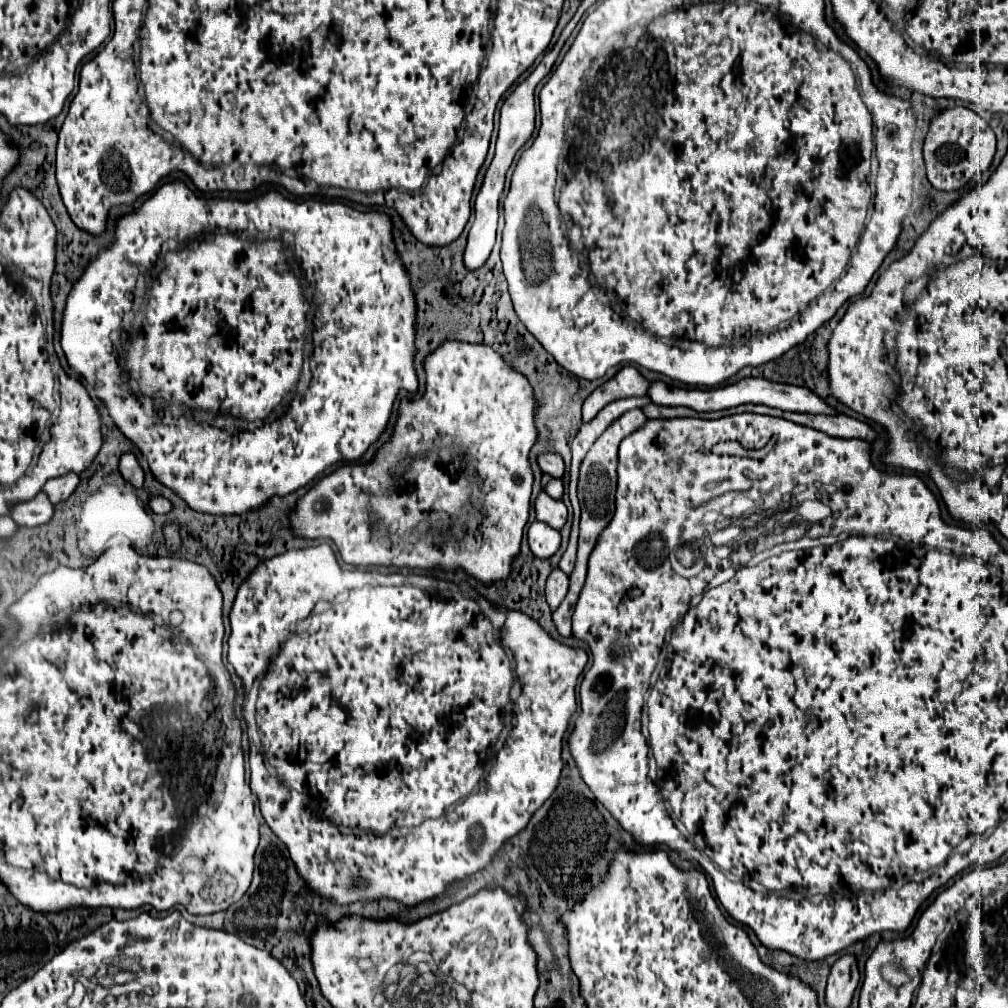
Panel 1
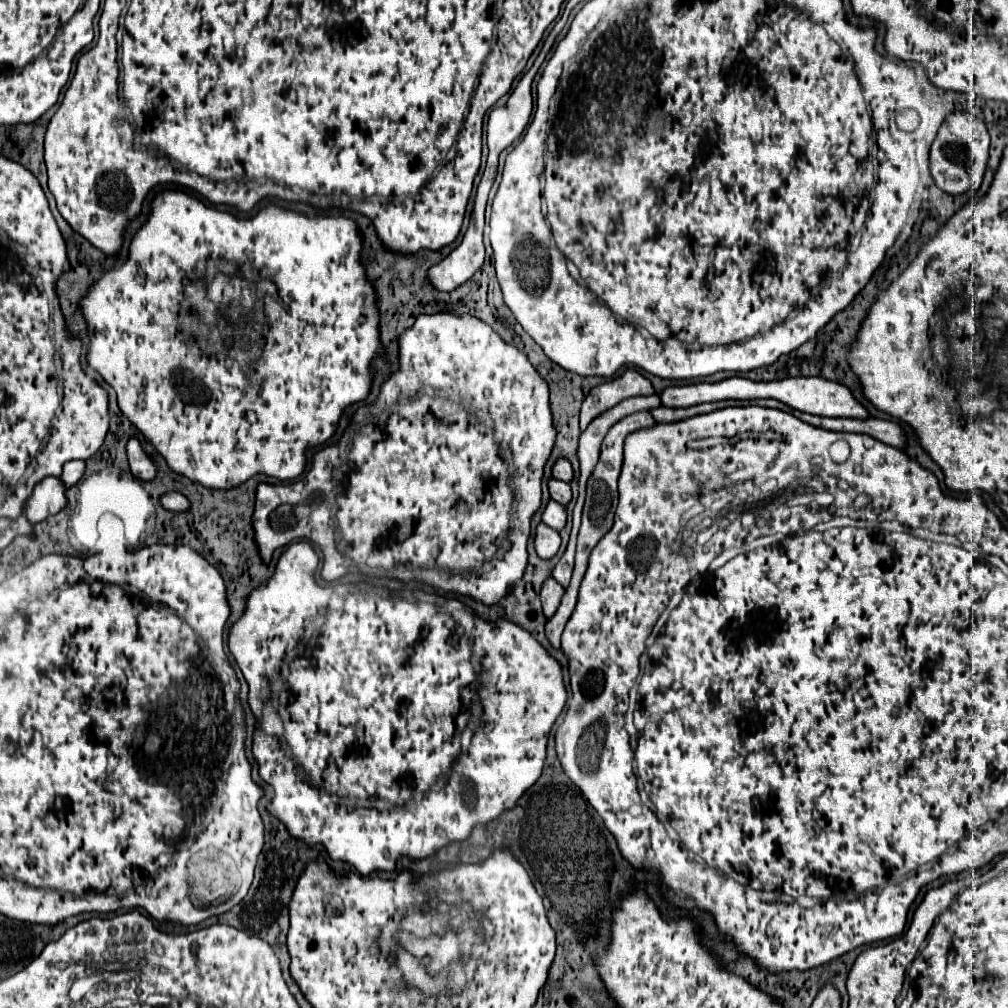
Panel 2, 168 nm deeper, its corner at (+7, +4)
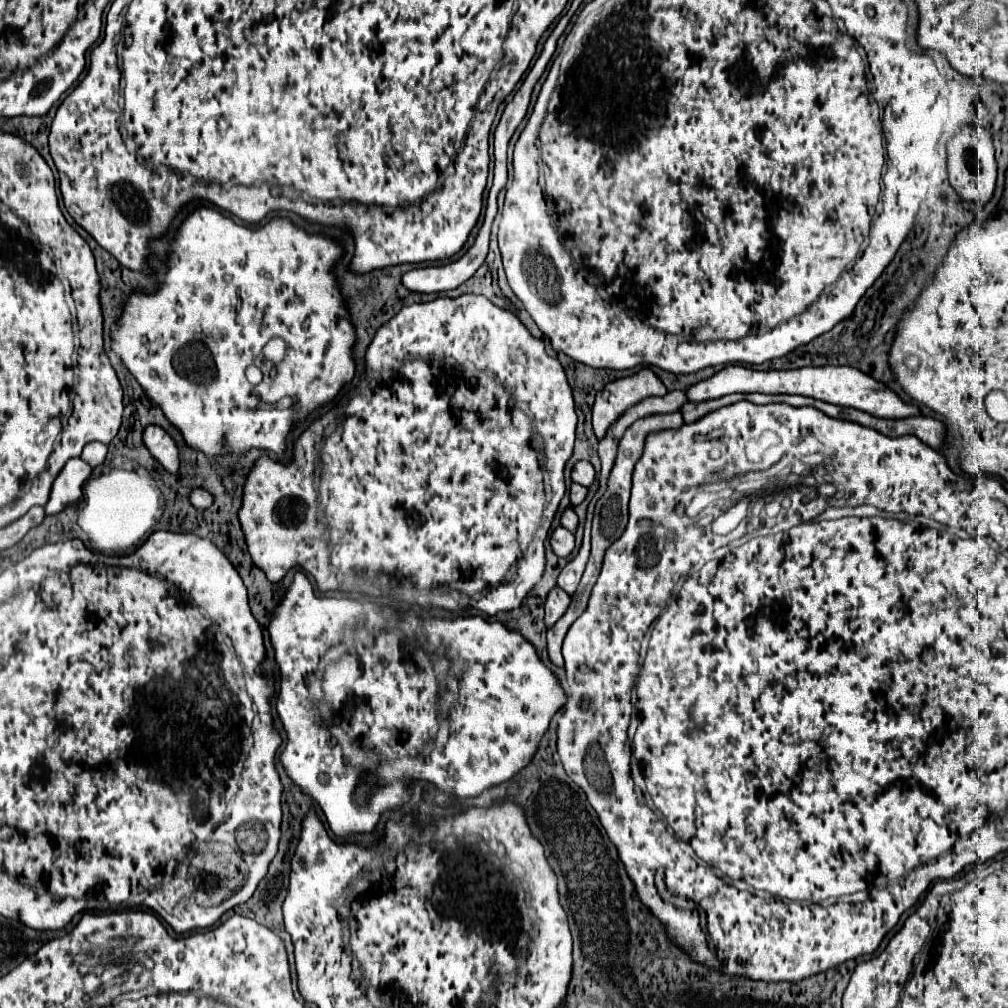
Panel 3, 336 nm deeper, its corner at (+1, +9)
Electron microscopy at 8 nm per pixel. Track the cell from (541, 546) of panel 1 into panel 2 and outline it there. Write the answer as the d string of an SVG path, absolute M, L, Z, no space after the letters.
M539 524L535 534L535 550L539 558L553 558L559 552L559 546L561 546L559 532L545 524Z

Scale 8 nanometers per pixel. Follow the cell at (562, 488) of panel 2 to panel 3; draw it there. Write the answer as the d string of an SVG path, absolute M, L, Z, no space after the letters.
M571 483L571 487L569 487L569 499L571 499L573 507L579 505L585 499L585 495L587 495L587 487L583 487L579 483Z

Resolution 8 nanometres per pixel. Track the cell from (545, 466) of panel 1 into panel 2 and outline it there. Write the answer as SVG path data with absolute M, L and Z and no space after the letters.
M561 458L555 462L553 466L553 478L557 480L563 480L563 482L571 482L573 480L573 468L571 468L571 462Z

